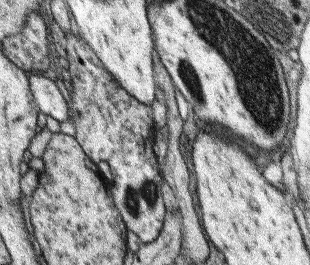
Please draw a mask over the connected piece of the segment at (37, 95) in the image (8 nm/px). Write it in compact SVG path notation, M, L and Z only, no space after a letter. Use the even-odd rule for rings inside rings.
M31 75L29 83L31 96L38 110L58 122L67 120L67 104L53 81L42 75Z

